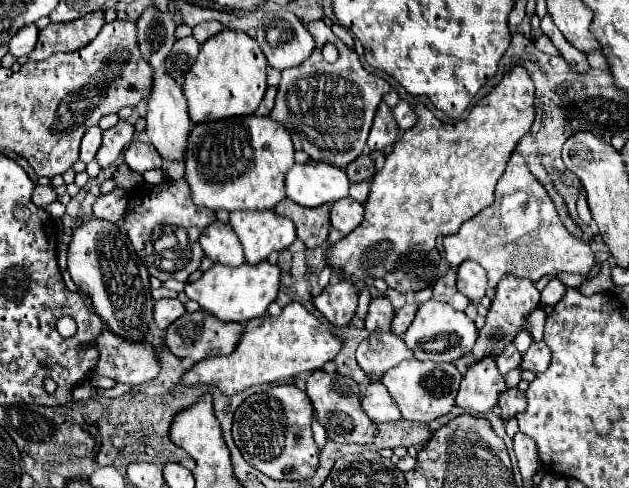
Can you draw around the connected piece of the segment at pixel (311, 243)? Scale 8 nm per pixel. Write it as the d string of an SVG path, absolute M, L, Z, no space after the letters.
M283 199L279 205L275 205L275 213L285 215L295 223L297 237L309 249L323 245L327 241L327 235L331 231L329 211L331 205L319 205L319 209L307 209L289 199Z

